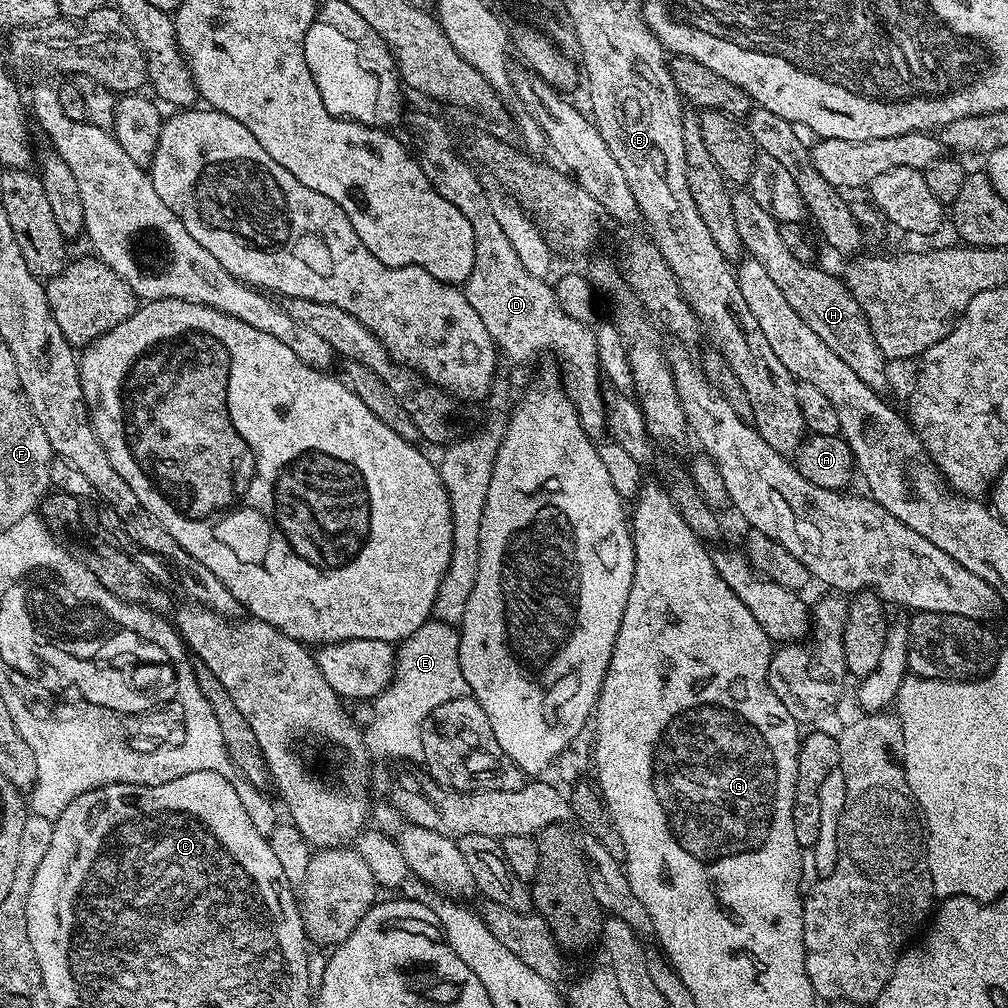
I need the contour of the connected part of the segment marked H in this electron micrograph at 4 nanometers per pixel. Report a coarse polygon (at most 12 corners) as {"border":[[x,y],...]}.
{"border":[[747,191],[738,238],[802,322],[883,390],[886,359],[841,277],[793,254]]}

